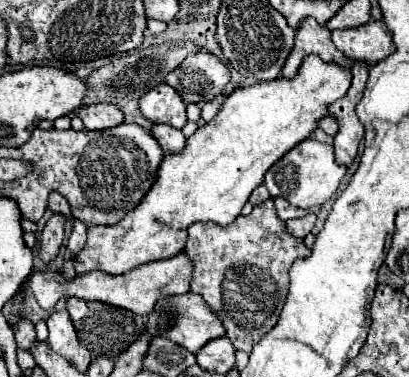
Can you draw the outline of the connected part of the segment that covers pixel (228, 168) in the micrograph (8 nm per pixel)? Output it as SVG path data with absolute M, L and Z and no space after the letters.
M306 56L296 78L276 78L274 82L260 82L254 86L234 90L222 104L216 120L198 128L186 142L182 154L164 156L158 168L158 182L150 188L150 194L130 212L122 222L114 226L90 226L88 242L74 258L76 274L90 270L102 270L108 274L124 274L136 266L154 260L174 258L184 250L186 228L194 222L214 222L220 226L232 224L246 204L256 186L262 184L266 170L282 158L298 142L306 140L318 126L318 118L326 116L326 106L342 98L350 88L350 72L338 64L322 62L318 56Z

